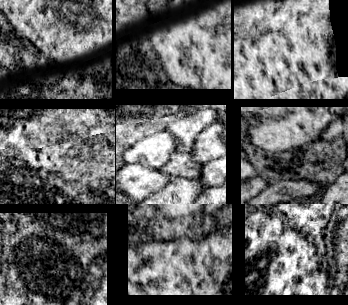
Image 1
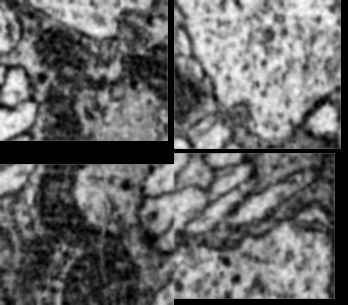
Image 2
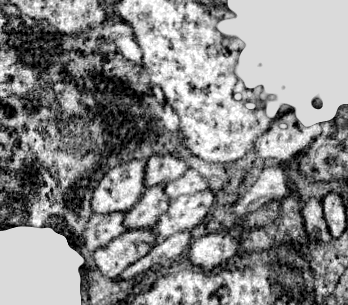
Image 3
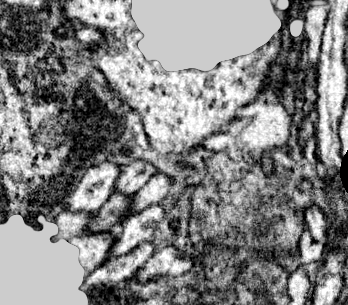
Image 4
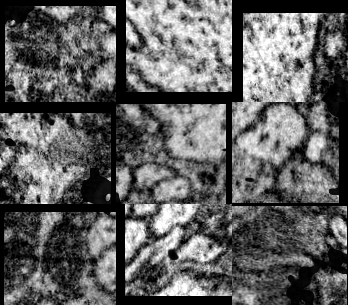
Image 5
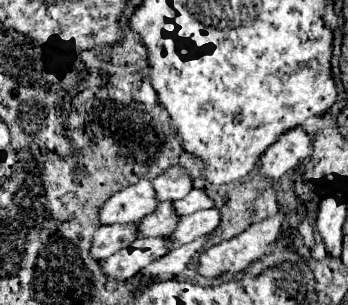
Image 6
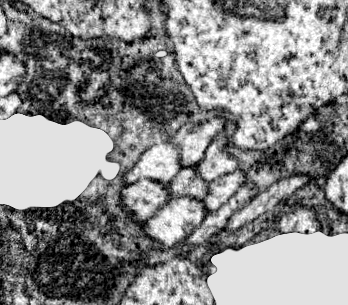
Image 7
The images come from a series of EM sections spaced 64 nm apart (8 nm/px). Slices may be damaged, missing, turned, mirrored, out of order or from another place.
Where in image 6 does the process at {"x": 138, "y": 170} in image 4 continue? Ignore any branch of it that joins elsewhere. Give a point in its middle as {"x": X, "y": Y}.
{"x": 173, "y": 186}

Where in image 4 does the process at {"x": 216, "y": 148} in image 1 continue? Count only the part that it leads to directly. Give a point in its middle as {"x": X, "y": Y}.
{"x": 159, "y": 186}

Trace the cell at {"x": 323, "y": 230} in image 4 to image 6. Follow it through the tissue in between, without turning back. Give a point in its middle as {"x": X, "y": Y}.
{"x": 331, "y": 216}

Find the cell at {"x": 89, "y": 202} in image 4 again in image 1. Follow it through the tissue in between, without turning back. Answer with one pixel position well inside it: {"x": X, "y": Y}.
{"x": 152, "y": 151}

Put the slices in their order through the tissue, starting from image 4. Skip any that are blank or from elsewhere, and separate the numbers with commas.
4, 5, 3, 6, 2, 7, 1

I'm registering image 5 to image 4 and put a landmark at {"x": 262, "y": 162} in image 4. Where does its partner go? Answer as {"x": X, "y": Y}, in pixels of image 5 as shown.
{"x": 270, "y": 172}

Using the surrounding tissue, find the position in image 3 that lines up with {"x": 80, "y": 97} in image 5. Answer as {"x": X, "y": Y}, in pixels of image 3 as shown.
{"x": 81, "y": 86}

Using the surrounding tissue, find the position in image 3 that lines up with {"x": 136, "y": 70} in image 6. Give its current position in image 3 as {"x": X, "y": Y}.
{"x": 136, "y": 50}

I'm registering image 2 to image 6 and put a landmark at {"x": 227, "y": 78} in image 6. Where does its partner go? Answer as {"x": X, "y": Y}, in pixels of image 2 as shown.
{"x": 256, "y": 41}

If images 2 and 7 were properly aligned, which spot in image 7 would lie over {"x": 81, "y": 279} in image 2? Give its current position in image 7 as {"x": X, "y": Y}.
{"x": 52, "y": 253}

